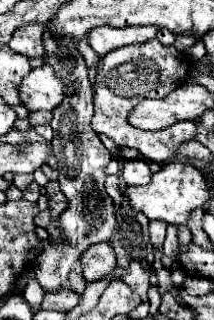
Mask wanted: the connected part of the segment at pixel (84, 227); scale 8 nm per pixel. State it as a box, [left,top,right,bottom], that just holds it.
[33,31,117,293]

